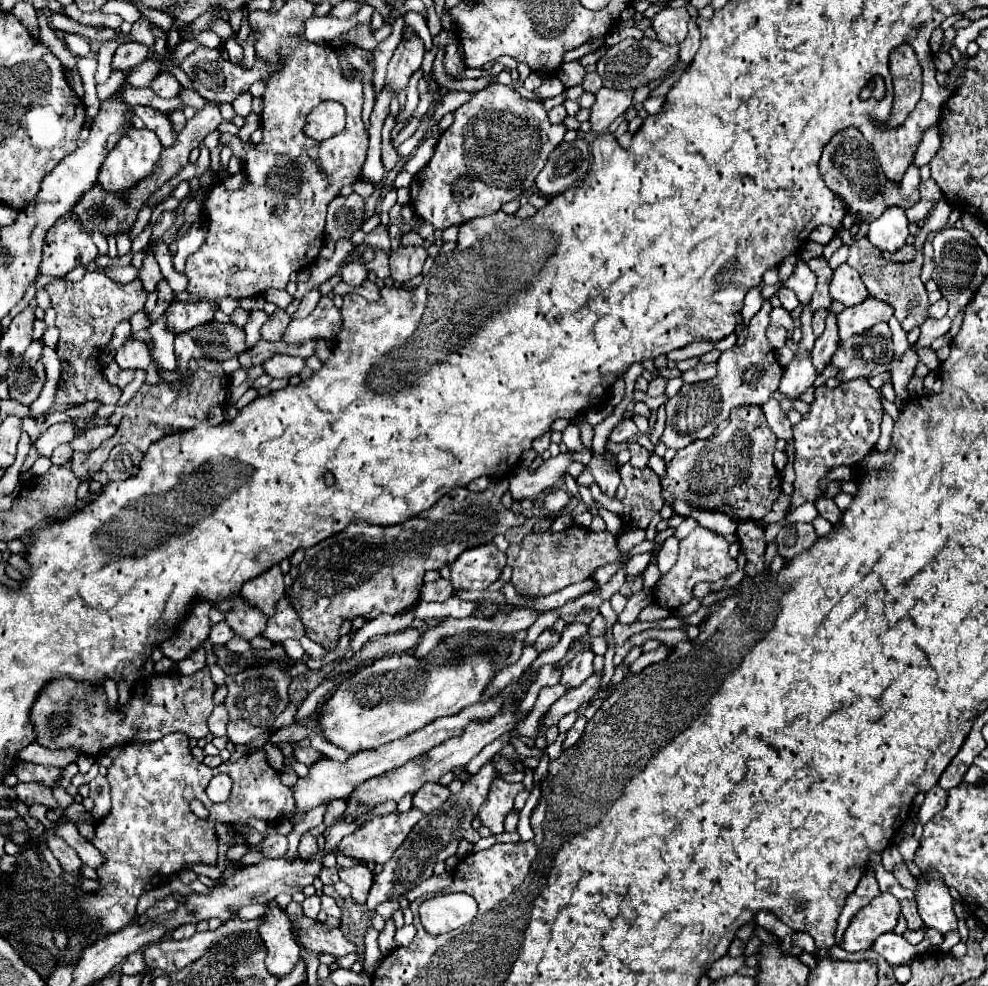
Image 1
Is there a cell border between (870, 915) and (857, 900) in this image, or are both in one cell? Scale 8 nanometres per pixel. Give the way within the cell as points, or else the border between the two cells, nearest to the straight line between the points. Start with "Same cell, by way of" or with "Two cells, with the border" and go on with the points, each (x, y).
Two cells, with the border (841, 945), (844, 931), (848, 928), (854, 915), (881, 893)

